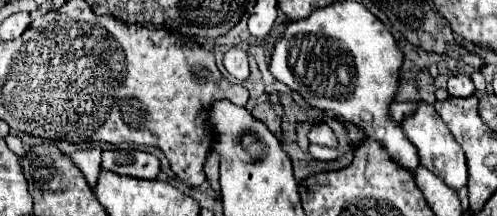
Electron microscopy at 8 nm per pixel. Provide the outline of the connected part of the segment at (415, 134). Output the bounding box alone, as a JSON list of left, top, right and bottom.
[401,102,467,190]

